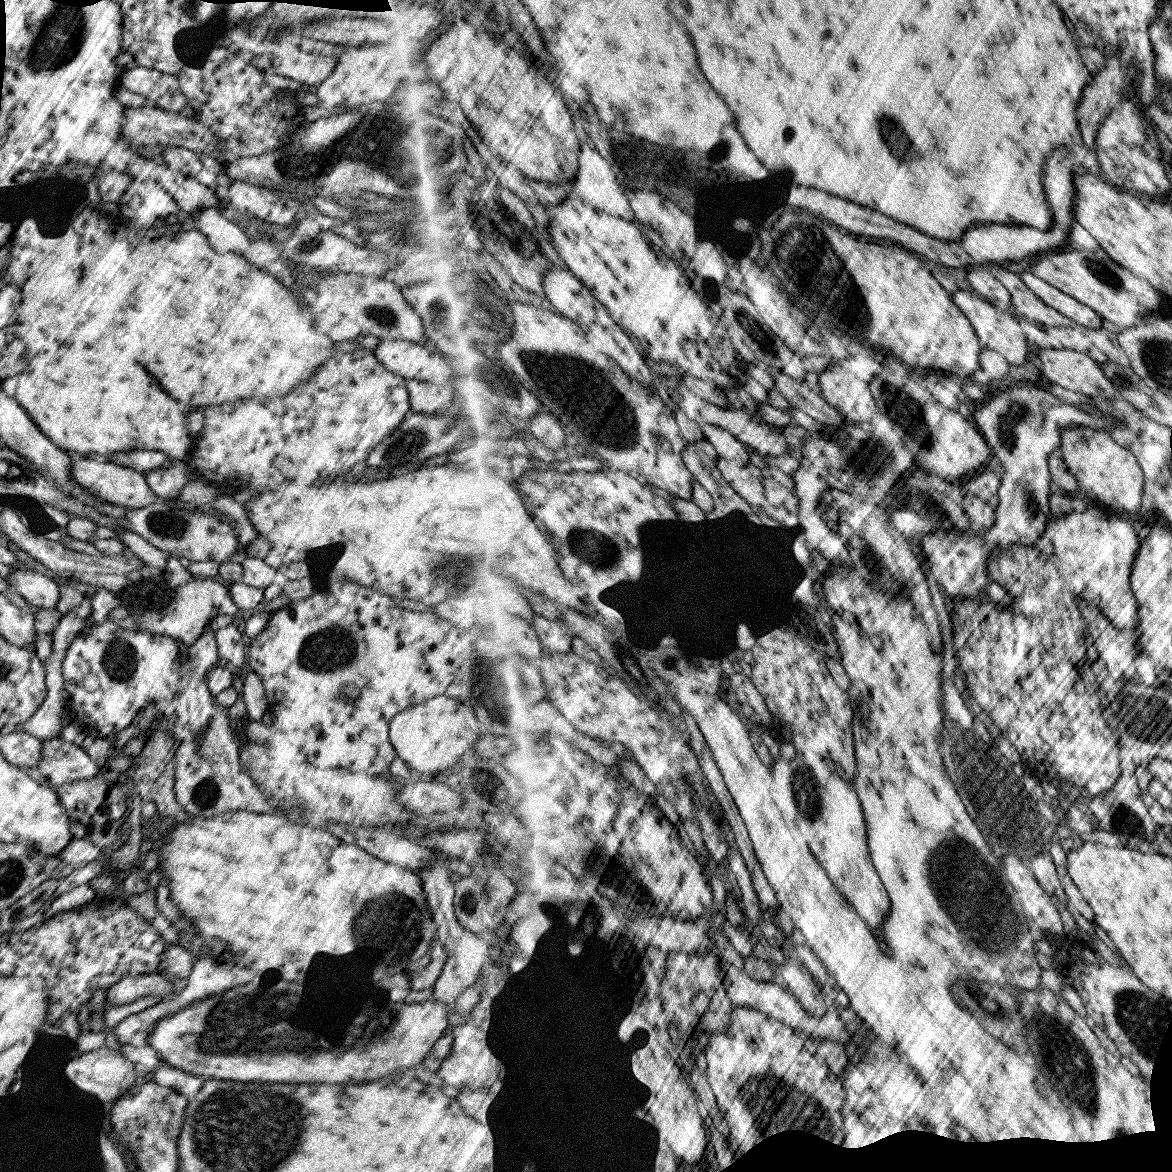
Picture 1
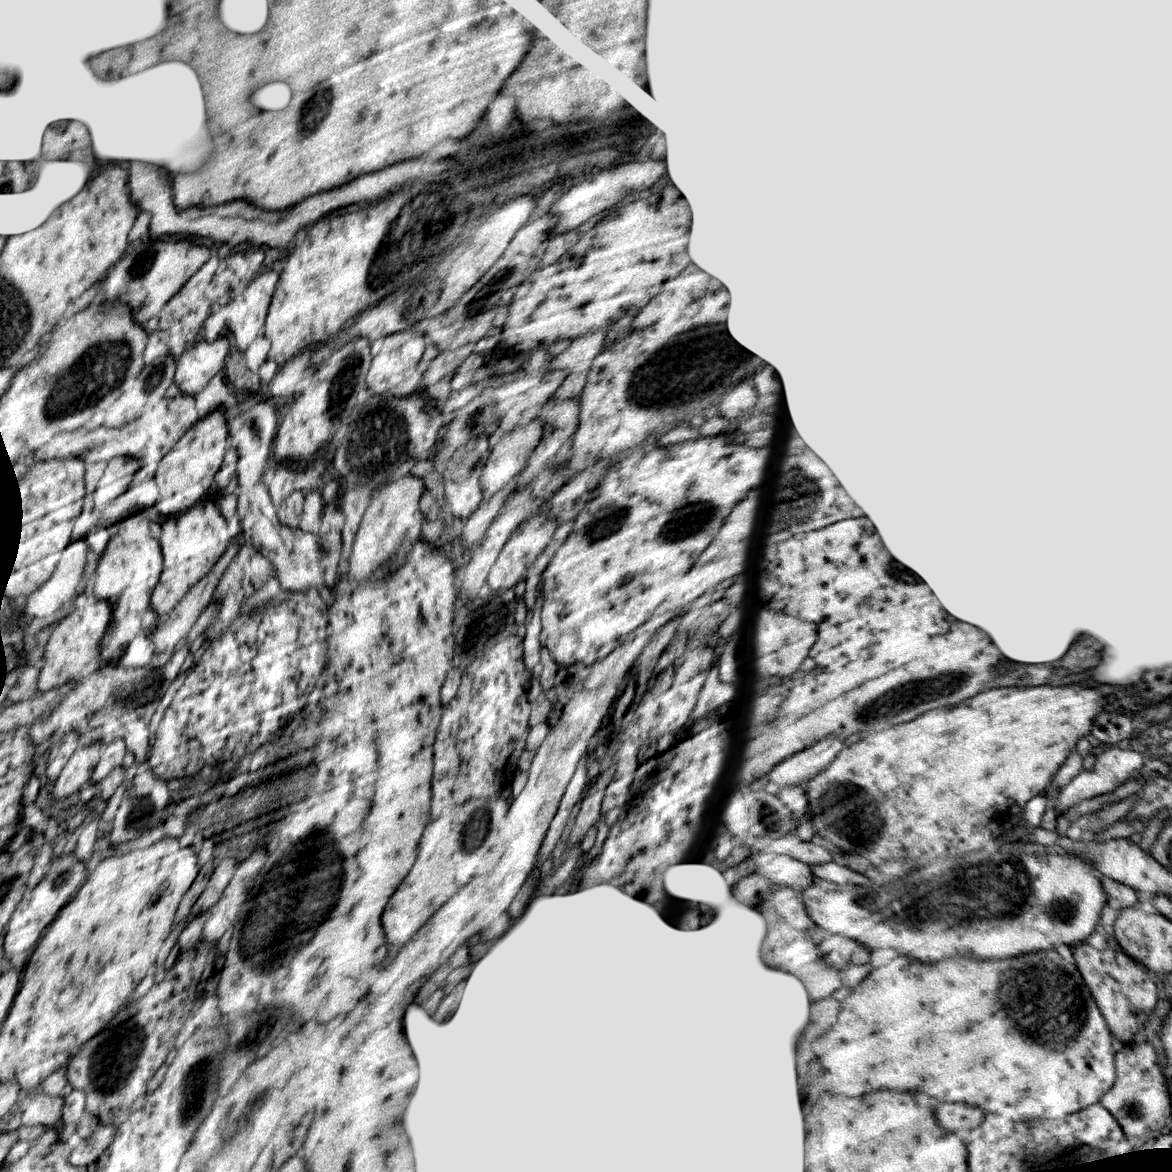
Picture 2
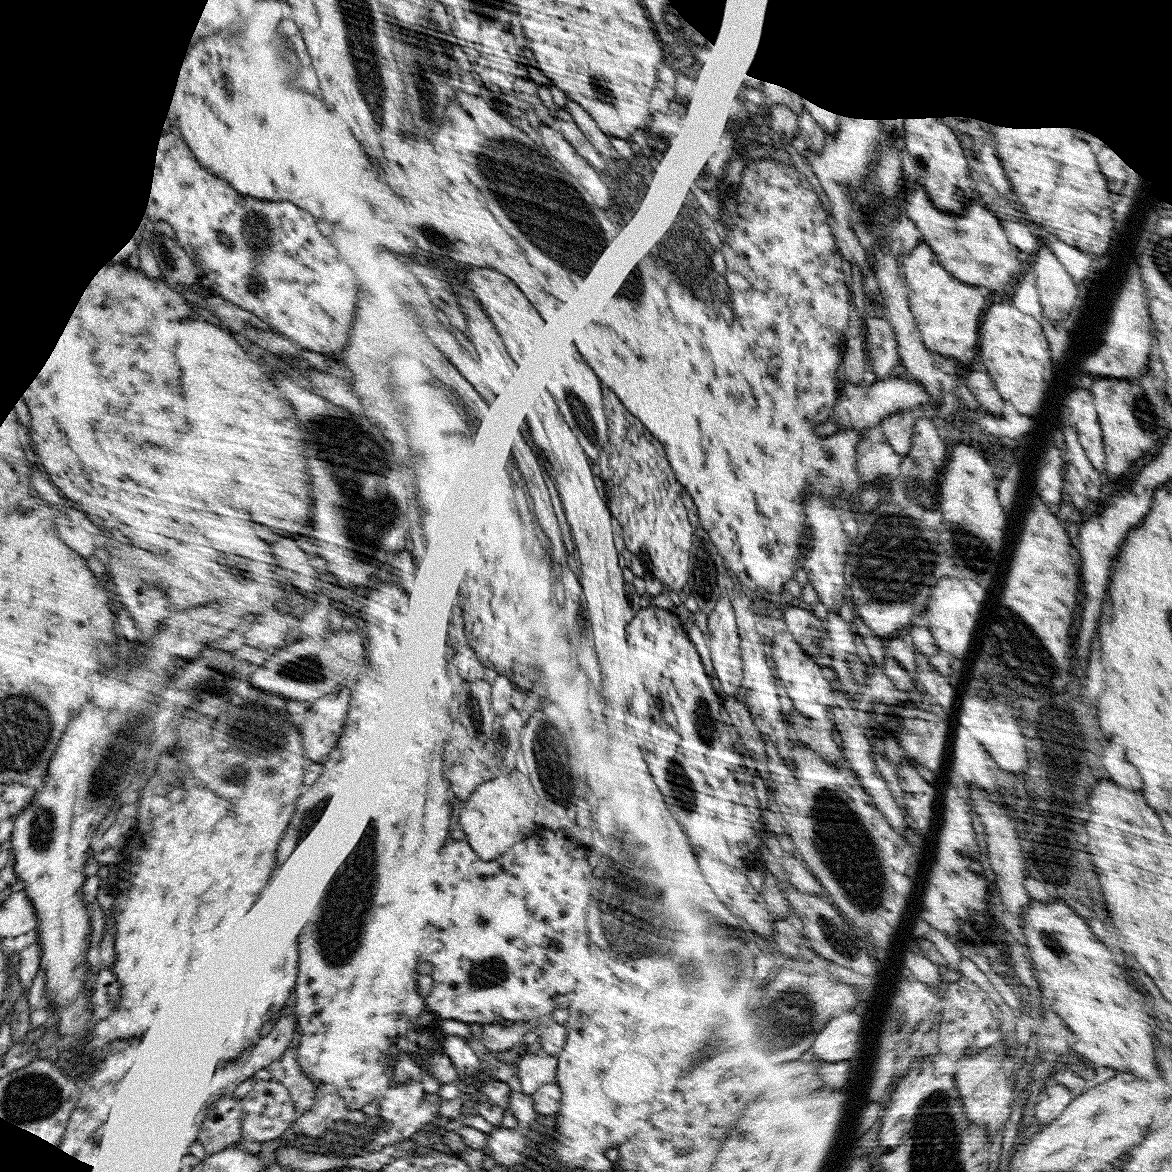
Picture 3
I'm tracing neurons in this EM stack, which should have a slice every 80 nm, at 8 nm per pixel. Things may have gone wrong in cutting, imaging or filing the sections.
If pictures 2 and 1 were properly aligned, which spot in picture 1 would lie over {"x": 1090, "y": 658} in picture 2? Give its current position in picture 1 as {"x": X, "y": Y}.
{"x": 146, "y": 771}

